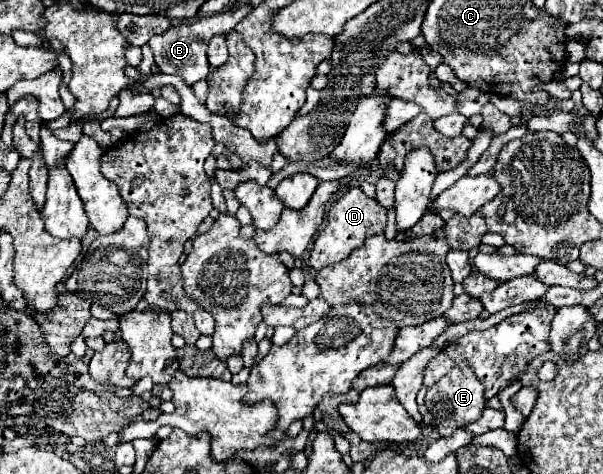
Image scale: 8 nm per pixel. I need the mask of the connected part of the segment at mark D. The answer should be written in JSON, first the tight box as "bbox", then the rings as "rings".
{"bbox":[310,188,386,272],"rings":[[[360,188],[348,190],[328,212],[328,224],[318,234],[310,252],[310,266],[318,272],[326,264],[346,260],[354,248],[362,246],[366,236],[380,234],[384,232],[384,228],[386,228],[386,208],[380,206],[376,200],[368,198]]]}

